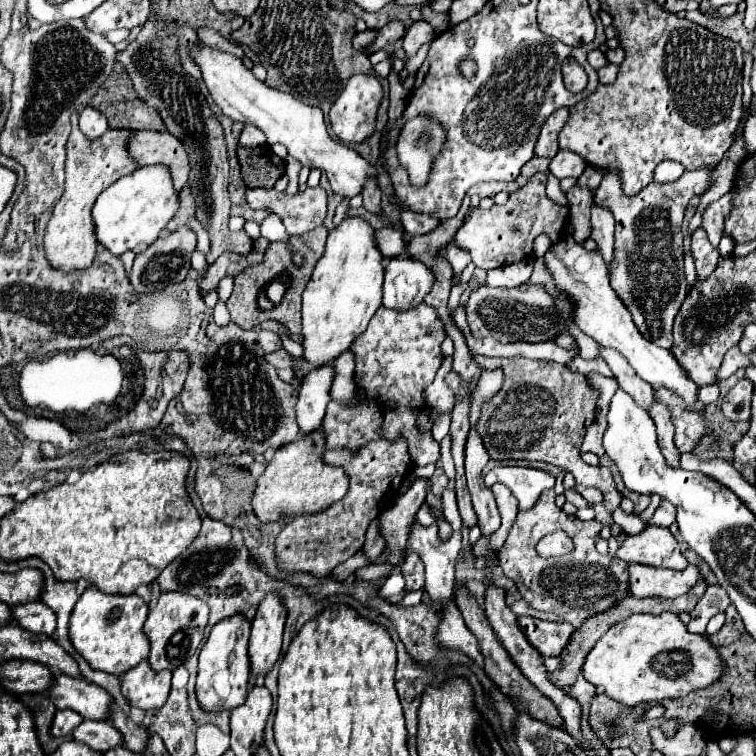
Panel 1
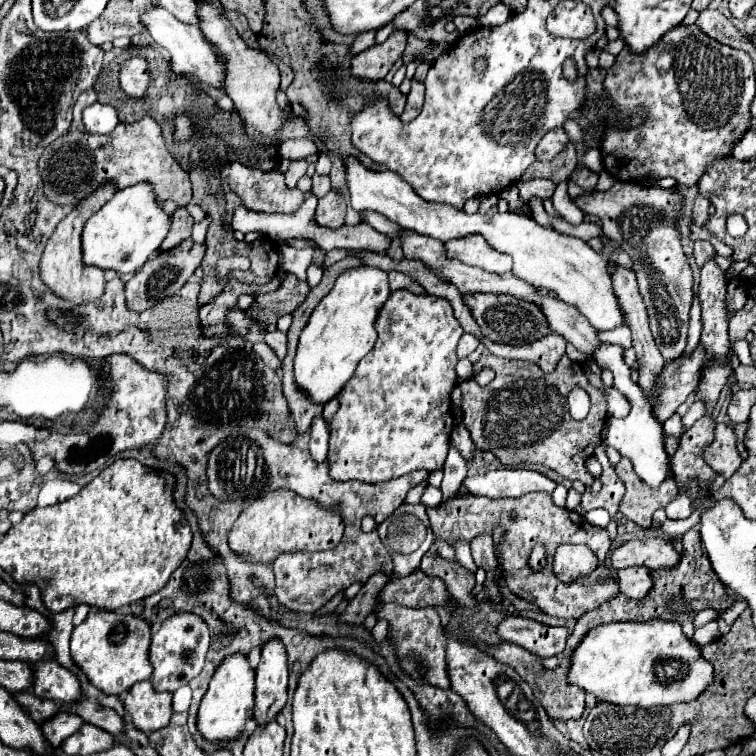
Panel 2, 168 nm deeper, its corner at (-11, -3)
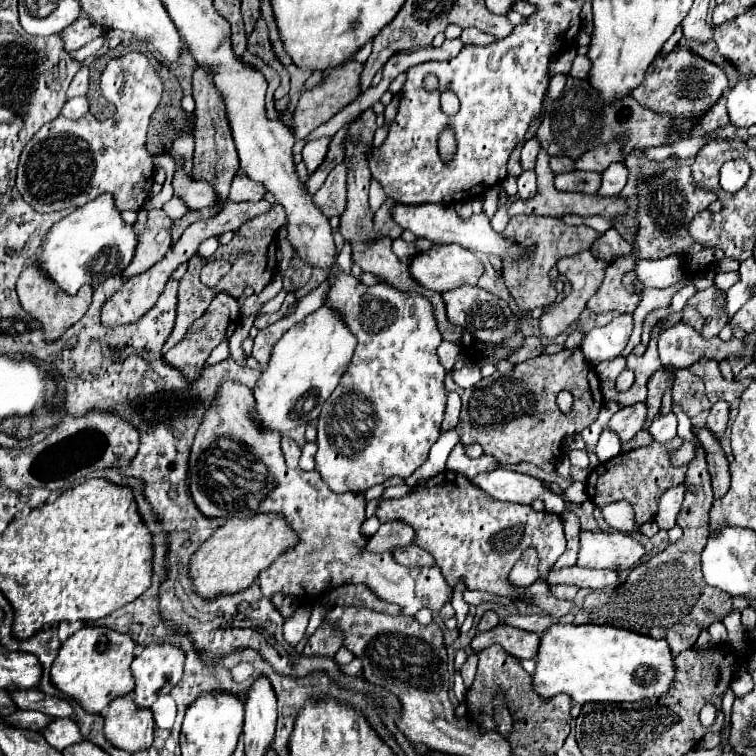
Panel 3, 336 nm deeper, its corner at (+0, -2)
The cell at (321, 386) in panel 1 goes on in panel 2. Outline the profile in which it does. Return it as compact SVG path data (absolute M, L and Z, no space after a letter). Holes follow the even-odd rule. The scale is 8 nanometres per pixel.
M318 416L314 418L312 426L310 426L310 454L316 462L322 462L326 458L326 452L328 452L328 438L330 438L330 432L328 432L328 422Z

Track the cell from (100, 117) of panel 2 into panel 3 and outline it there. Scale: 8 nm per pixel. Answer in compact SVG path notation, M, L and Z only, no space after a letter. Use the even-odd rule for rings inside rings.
M73 97L73 99L67 99L67 103L61 109L61 115L69 117L69 119L81 119L87 111L89 111L87 99L85 97Z

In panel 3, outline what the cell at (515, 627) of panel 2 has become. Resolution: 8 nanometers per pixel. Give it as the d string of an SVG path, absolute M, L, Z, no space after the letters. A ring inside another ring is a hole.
M497 625L491 631L475 635L469 647L477 655L479 651L491 647L493 643L499 643L515 659L535 659L537 647L539 647L539 635L527 633L509 625Z

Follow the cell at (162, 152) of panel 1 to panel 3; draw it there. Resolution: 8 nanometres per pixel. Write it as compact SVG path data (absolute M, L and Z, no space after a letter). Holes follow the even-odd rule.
M131 51L125 57L109 61L109 65L105 67L105 71L101 75L101 85L103 85L103 95L117 107L113 117L109 117L105 121L97 121L91 113L87 113L85 117L73 121L73 119L65 119L63 115L59 115L55 121L43 125L25 145L25 149L21 153L19 169L17 169L17 189L19 189L21 197L35 211L47 213L47 211L75 209L75 207L81 207L81 205L93 201L95 197L99 197L103 193L113 195L115 207L119 211L125 211L125 209L139 211L143 207L145 199L149 197L147 191L153 183L153 179L151 179L153 161L145 149L145 135L147 135L149 117L157 109L161 95L163 95L163 81L143 53Z

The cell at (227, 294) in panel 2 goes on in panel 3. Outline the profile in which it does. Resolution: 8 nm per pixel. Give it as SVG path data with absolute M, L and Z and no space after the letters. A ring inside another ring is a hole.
M225 291L217 293L215 299L211 301L209 309L205 311L205 315L203 315L201 319L197 319L197 321L189 327L185 339L181 339L181 341L163 357L165 363L177 367L181 373L185 373L187 383L193 383L193 381L197 379L197 375L201 373L201 369L205 367L205 361L207 361L207 357L211 355L211 351L213 351L223 339L229 339L229 337L233 335L237 323L239 323L239 303L237 303L237 299L231 297L231 295L225 293Z

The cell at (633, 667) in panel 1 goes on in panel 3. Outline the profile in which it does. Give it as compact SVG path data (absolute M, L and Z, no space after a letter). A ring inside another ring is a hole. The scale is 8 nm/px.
M555 623L543 631L535 663L533 689L539 697L567 693L579 705L663 697L675 677L673 655L665 639L651 639L611 625Z

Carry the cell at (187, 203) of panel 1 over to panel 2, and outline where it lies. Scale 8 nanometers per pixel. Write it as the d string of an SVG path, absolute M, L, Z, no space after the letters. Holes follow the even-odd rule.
M180 206L180 208L172 214L172 226L170 226L170 232L168 232L168 236L164 238L160 250L174 248L174 246L178 246L182 240L190 238L192 226L194 226L194 218L190 216L190 212L188 212L184 206Z

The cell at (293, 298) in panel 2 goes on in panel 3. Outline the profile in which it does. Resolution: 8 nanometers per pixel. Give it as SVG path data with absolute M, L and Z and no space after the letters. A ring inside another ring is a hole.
M283 309L277 311L277 313L273 313L273 315L259 315L259 317L255 319L255 327L257 327L257 329L269 327L269 325L273 325L275 321L279 321L281 317L285 317L285 311L283 311Z

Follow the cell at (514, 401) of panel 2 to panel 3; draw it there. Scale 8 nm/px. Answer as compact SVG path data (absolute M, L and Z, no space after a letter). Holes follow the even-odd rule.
M563 349L555 355L539 355L517 365L509 375L495 373L469 389L457 387L451 375L447 375L445 387L449 391L457 389L463 401L461 421L457 425L463 447L469 443L479 443L485 453L493 455L501 465L527 461L545 471L555 469L563 439L573 433L581 433L587 425L591 425L603 405L599 377L585 355L581 355L581 349ZM559 391L569 391L575 397L569 413L561 413L561 409L555 405Z

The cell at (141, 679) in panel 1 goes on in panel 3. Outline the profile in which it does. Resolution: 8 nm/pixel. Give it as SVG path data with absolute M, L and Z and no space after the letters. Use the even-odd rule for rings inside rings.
M125 695L109 703L103 735L113 747L137 753L151 747L153 727L155 721L151 709L137 709L131 695Z

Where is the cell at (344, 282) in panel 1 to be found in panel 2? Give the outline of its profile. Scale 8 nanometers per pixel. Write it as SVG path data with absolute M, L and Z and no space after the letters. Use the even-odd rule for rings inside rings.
M348 268L344 270L332 290L314 308L310 322L300 334L298 352L294 358L294 376L314 402L326 404L352 378L356 364L364 358L376 342L376 316L390 296L388 272L380 268Z

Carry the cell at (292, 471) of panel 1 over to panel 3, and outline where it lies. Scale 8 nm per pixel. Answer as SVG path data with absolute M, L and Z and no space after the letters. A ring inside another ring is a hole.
M255 515L251 519L227 519L223 527L219 527L189 559L189 577L191 577L191 589L201 599L217 599L219 595L233 595L239 591L245 591L257 575L267 569L287 547L295 545L297 537L295 533L285 525L285 521L279 515Z

